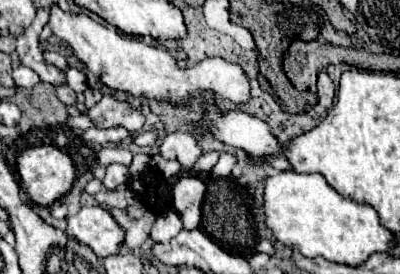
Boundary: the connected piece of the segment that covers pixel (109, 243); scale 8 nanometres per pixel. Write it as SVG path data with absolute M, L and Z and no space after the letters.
M83 206L75 216L69 216L67 222L67 236L91 246L101 258L119 254L125 242L125 230L103 206Z

